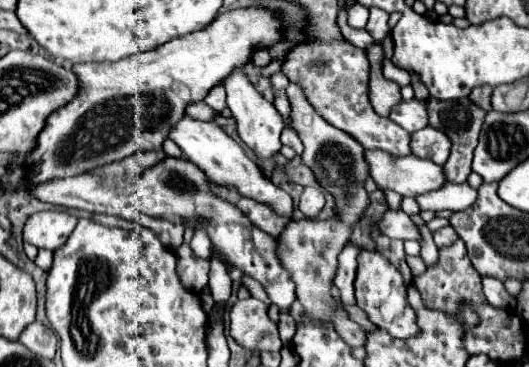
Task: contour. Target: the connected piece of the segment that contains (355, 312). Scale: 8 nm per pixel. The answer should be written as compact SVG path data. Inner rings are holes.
M345 305L345 308L349 313L350 319L358 323L366 333L371 333L377 328L369 321L366 313L357 305Z

